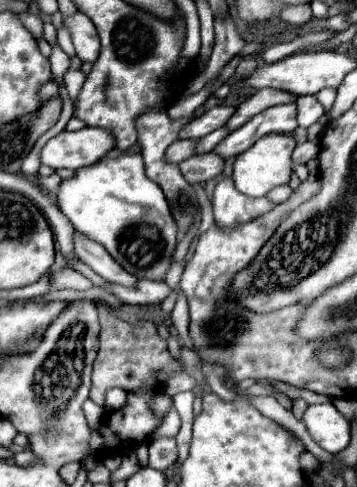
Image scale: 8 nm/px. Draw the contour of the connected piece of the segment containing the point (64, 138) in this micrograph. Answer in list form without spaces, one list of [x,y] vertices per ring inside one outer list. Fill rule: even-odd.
[[[88,126],[76,132],[64,130],[44,144],[40,150],[40,164],[50,166],[52,170],[80,170],[96,164],[110,148],[114,148],[114,142],[108,130]]]

